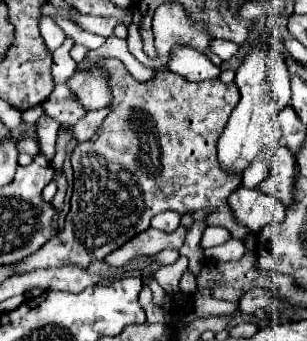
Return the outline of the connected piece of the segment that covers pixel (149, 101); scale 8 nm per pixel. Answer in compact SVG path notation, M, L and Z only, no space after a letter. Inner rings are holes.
M100 61L100 67L110 73L112 85L112 113L106 117L100 133L86 143L78 143L70 161L74 167L74 193L72 193L72 207L66 215L64 229L48 241L42 249L32 253L28 259L16 263L16 273L22 275L26 271L34 271L38 267L60 267L60 265L84 265L88 267L92 261L102 261L108 253L136 237L138 233L150 227L150 219L162 211L208 211L206 225L222 225L226 227L234 239L244 239L250 231L236 221L228 197L234 189L242 185L242 175L234 171L224 171L220 167L216 155L216 143L222 135L224 125L228 123L230 113L240 101L240 93L234 83L222 83L218 79L190 83L168 69L156 71L154 79L150 81L136 81L128 69L116 61Z

